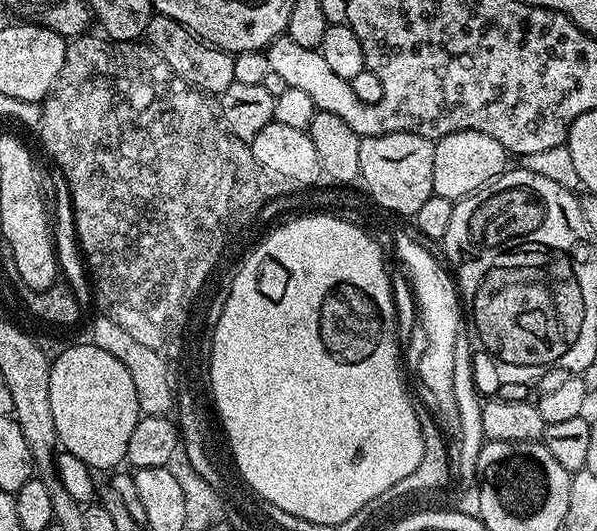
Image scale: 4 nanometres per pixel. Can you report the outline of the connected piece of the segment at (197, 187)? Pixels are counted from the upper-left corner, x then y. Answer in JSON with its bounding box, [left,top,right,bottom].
[37,33,300,351]

